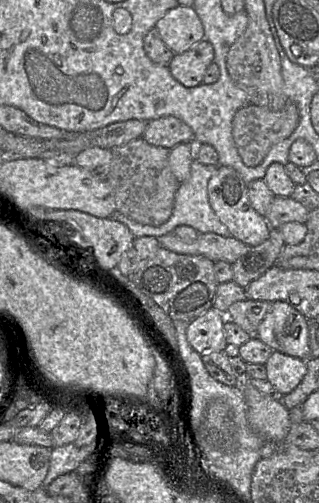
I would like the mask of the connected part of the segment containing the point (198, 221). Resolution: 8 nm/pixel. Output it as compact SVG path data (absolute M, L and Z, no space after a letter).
M194 159L191 163L189 177L186 181L180 183L180 186L175 194L173 211L170 218L159 226L139 223L117 210L115 210L112 215L107 218L112 218L126 225L135 238L144 236L155 236L159 238L166 234L172 233L176 227L181 225L190 226L197 230L199 234L212 232L224 237L230 237L231 235L228 228L218 219L215 212L211 208L208 199L208 182L217 169L218 166L204 165Z

